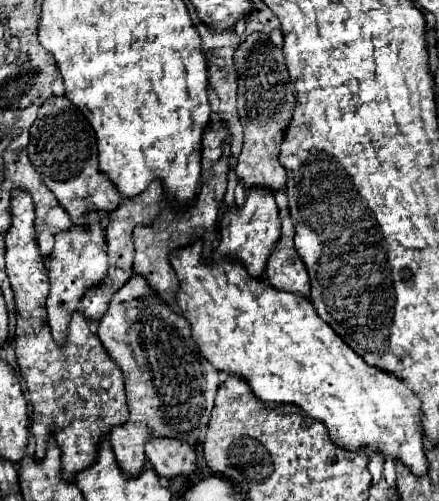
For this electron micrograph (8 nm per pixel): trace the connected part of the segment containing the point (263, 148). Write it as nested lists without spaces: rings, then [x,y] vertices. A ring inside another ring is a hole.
[[[288,90],[288,94],[284,94],[284,106],[280,106],[280,110],[276,110],[276,114],[268,118],[268,122],[248,122],[248,134],[244,134],[244,146],[238,156],[238,164],[234,168],[236,176],[244,182],[246,190],[266,188],[270,192],[278,192],[286,184],[288,176],[286,176],[286,170],[278,162],[278,154],[280,154],[280,144],[284,142],[286,128],[292,120],[294,106],[296,106],[294,90]]]

